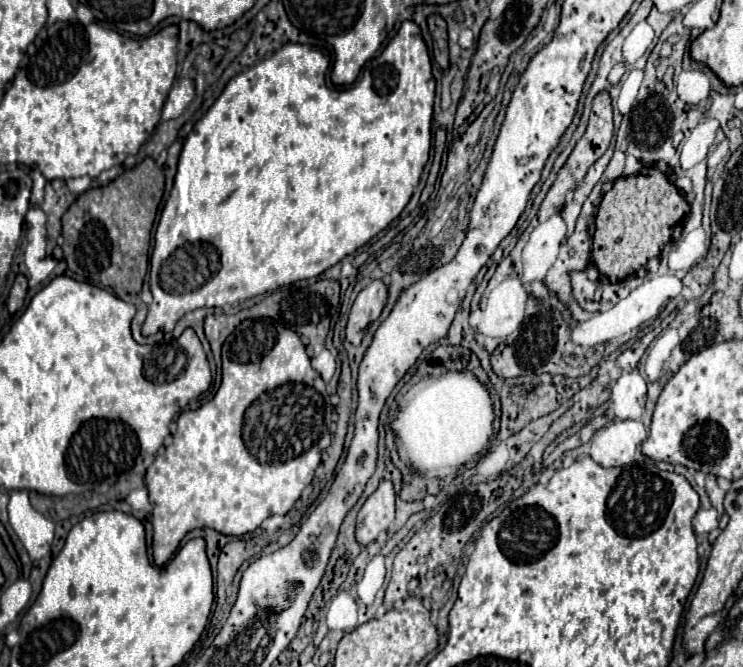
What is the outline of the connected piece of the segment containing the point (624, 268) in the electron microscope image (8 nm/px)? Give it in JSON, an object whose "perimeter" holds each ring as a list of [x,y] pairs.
{"perimeter":[[[646,168],[634,176],[626,176],[626,178],[618,178],[614,182],[614,186],[602,196],[602,202],[598,206],[598,214],[596,214],[596,232],[594,232],[594,240],[592,240],[592,260],[594,266],[598,268],[598,272],[608,278],[610,282],[618,282],[624,280],[626,276],[634,274],[638,268],[646,266],[646,262],[650,258],[660,256],[662,248],[670,242],[674,226],[690,212],[690,206],[686,202],[686,198],[680,194],[680,190],[670,184],[670,180],[656,168]]]}

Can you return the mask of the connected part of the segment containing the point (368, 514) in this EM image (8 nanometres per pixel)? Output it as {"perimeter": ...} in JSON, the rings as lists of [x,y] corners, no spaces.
{"perimeter":[[[382,480],[378,490],[364,502],[364,506],[358,512],[358,520],[356,520],[356,540],[358,540],[358,544],[366,546],[366,544],[374,542],[380,532],[390,528],[390,524],[394,522],[394,498],[396,496],[394,496],[392,482],[390,480]]]}

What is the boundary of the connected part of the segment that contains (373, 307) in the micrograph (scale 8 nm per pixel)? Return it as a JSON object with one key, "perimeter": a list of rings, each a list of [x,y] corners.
{"perimeter":[[[382,280],[370,282],[356,296],[350,316],[348,316],[348,324],[346,324],[346,340],[350,344],[358,346],[362,342],[368,324],[372,324],[380,316],[384,304],[386,304],[386,296],[388,296],[388,292],[386,292]]]}

